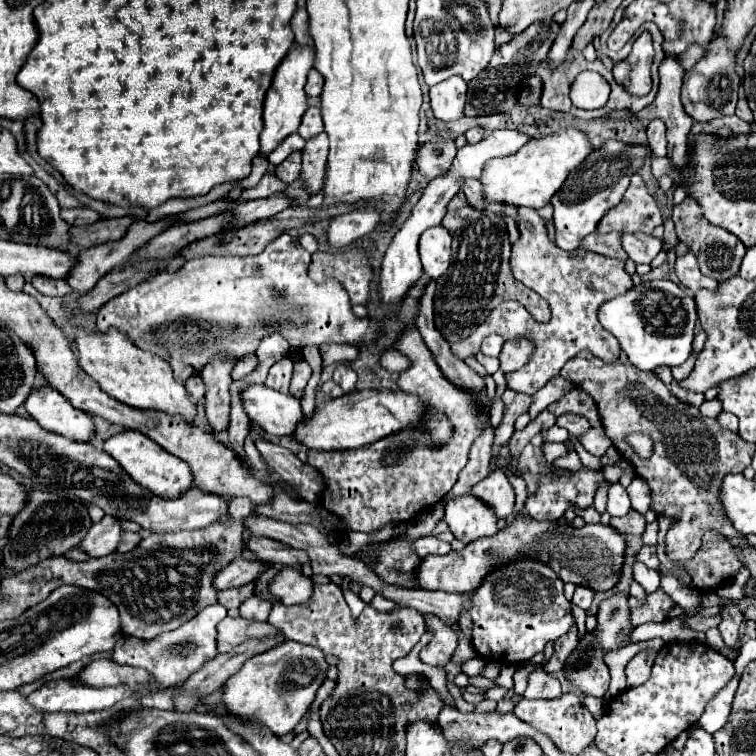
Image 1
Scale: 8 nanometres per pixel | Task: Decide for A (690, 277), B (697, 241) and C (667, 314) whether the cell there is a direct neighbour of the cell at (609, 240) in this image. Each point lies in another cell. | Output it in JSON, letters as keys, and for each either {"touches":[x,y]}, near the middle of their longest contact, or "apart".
{"A":"apart","B":"apart","C":"apart"}

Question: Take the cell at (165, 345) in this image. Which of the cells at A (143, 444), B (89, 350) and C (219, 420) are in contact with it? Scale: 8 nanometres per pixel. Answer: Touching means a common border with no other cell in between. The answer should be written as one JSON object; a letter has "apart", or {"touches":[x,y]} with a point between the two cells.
{"A":"apart","B":{"touches":[144,350]},"C":{"touches":[217,356]}}

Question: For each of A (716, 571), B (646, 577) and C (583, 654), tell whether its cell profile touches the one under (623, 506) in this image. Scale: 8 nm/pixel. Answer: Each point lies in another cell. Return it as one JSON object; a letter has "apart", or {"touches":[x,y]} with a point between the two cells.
{"A":"apart","B":"apart","C":"apart"}

